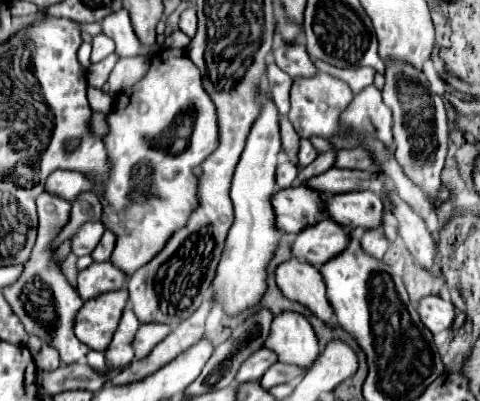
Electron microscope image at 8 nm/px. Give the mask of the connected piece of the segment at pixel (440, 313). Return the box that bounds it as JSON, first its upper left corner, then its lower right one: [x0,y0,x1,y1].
[418,296,454,332]

